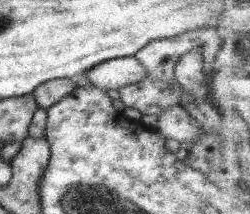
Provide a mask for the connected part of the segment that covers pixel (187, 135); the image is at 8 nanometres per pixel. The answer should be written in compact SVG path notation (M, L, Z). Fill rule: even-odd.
M178 104L167 107L157 117L156 128L153 130L165 139L174 139L181 144L197 139L202 132L197 121Z

